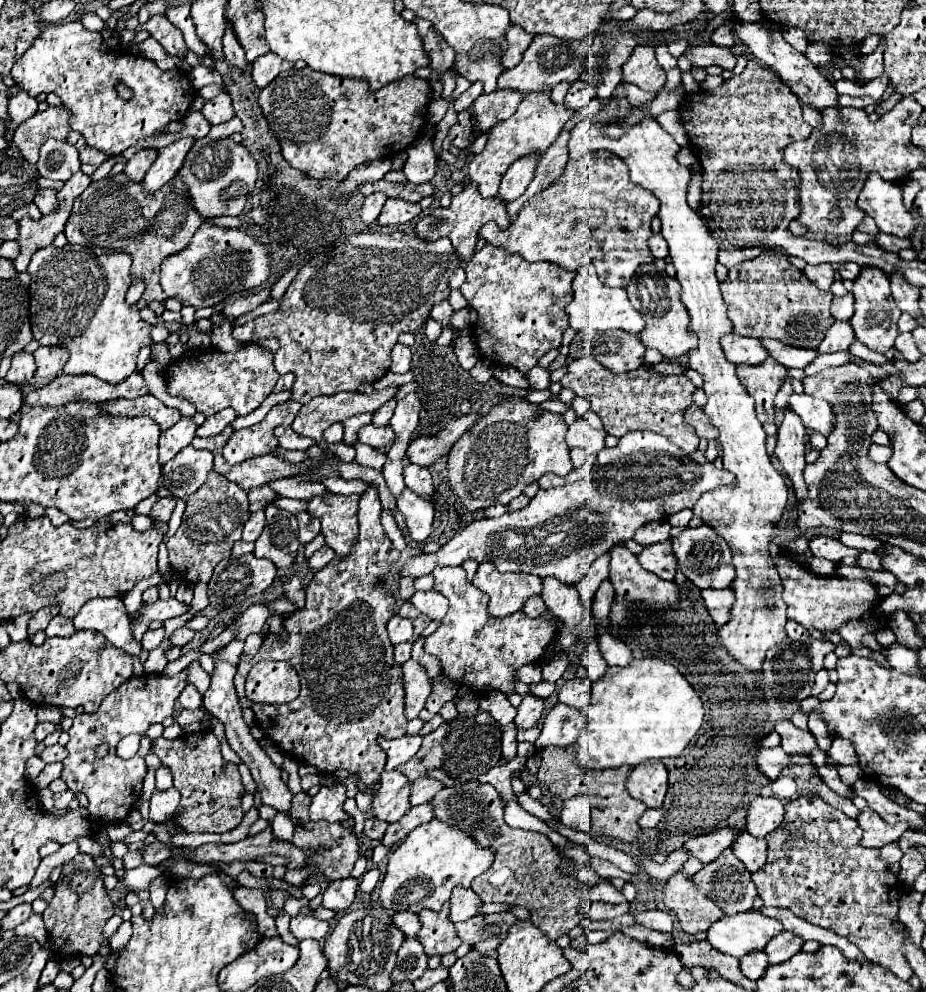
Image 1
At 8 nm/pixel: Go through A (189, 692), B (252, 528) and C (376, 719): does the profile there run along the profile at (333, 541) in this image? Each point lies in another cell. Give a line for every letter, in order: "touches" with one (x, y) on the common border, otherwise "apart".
A: apart
B: apart
C: touches (357, 533)

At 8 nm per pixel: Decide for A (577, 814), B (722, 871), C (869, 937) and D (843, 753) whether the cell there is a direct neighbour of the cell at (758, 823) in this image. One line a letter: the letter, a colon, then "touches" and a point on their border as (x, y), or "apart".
A: apart
B: apart
C: touches (779, 823)
D: apart

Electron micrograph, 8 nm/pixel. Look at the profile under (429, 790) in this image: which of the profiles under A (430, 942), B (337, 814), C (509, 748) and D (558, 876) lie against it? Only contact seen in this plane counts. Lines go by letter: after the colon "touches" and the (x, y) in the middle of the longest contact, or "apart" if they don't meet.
A: apart
B: apart
C: apart
D: touches (437, 793)

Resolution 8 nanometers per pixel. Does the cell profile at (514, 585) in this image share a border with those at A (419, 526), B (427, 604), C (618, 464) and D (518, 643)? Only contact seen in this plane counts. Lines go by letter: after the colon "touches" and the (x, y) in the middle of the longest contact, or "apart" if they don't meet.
A: apart
B: apart
C: touches (510, 571)
D: touches (488, 602)

